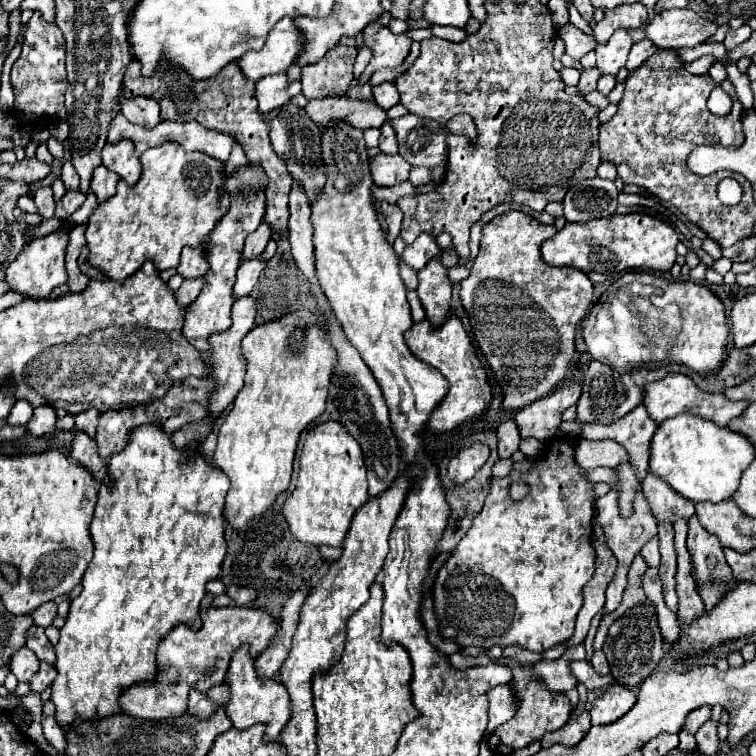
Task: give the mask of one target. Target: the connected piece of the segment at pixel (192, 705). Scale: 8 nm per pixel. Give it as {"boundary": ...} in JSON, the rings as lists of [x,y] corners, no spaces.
{"boundary":[[[192,688],[192,690],[190,690],[190,700],[188,700],[188,710],[186,710],[186,712],[198,714],[198,718],[208,718],[210,714],[214,714],[216,706],[218,706],[218,704],[216,704],[214,700],[210,700],[204,692]]]}

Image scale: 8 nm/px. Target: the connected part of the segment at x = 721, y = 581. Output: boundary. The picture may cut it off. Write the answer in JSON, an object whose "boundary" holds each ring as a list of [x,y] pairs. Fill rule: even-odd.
{"boundary":[[[696,516],[688,520],[688,552],[692,556],[692,576],[698,578],[698,594],[706,610],[712,610],[738,582],[724,560],[718,536],[706,532]]]}

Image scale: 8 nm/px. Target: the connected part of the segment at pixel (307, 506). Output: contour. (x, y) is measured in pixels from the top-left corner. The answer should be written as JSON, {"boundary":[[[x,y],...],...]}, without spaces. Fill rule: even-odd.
{"boundary":[[[328,420],[314,426],[304,440],[300,454],[298,482],[284,502],[286,518],[294,538],[314,546],[342,546],[354,512],[368,500],[368,482],[362,450],[340,422]]]}

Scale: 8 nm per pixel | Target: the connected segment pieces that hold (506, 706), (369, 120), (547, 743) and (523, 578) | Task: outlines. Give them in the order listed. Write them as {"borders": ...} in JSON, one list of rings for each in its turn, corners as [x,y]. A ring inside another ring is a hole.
{"borders":[[[[502,684],[502,686],[494,686],[486,692],[486,698],[488,698],[488,728],[486,732],[492,734],[500,724],[504,724],[506,720],[510,720],[514,716],[514,710],[516,710],[516,702],[514,702],[514,696],[512,696],[512,690],[510,686]]],[[[350,96],[310,100],[306,104],[306,112],[318,126],[326,126],[330,120],[342,118],[356,128],[370,128],[382,126],[386,120],[386,110],[380,108],[374,100],[360,100]]],[[[584,710],[576,720],[570,720],[560,730],[544,734],[542,748],[550,748],[554,742],[562,744],[562,746],[576,746],[586,736],[588,730],[590,730],[590,714]]],[[[570,438],[552,440],[548,444],[548,448],[544,450],[544,458],[532,460],[530,470],[526,470],[526,472],[512,470],[504,478],[492,478],[490,480],[490,494],[486,496],[482,512],[476,514],[470,530],[466,532],[466,536],[460,540],[460,544],[456,546],[452,556],[442,564],[442,568],[436,574],[436,580],[434,580],[434,586],[432,586],[432,596],[434,596],[434,614],[436,614],[438,622],[440,622],[440,634],[444,638],[452,638],[462,648],[470,648],[470,646],[478,646],[478,648],[522,646],[522,648],[532,650],[532,652],[544,652],[544,650],[548,650],[548,648],[552,648],[556,644],[568,640],[572,636],[572,632],[574,632],[576,614],[582,608],[582,588],[584,588],[586,582],[590,582],[590,578],[594,576],[594,570],[596,570],[596,550],[592,546],[592,520],[594,520],[594,504],[596,504],[594,486],[596,484],[588,478],[588,472],[576,464],[576,460],[574,460],[574,444],[570,442]],[[516,480],[524,480],[524,482],[530,484],[530,494],[524,500],[518,500],[518,502],[508,496],[508,488]]]]}

